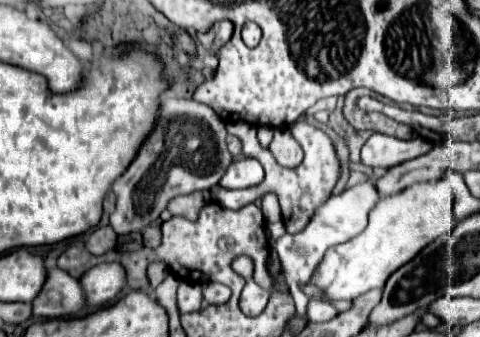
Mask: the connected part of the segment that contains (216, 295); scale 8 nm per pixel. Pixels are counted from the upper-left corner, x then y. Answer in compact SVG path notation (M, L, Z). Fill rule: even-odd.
M206 283L202 287L202 295L204 295L204 305L210 305L210 303L220 305L230 299L230 289L220 283Z

